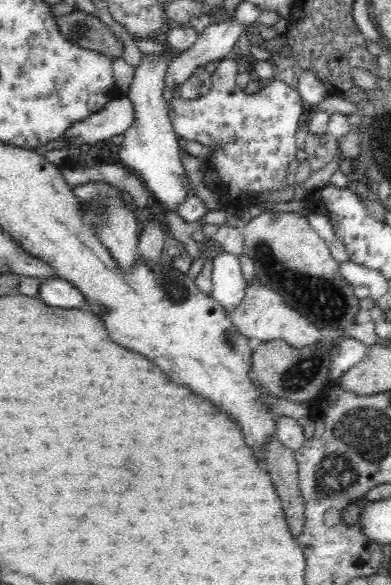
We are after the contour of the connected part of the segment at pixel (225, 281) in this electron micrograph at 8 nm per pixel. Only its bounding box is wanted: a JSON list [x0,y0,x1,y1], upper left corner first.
[209,251,248,313]

